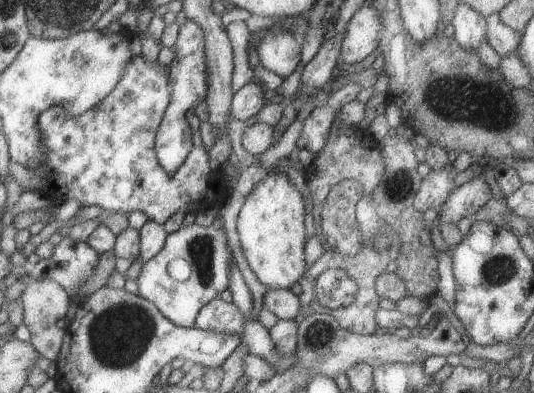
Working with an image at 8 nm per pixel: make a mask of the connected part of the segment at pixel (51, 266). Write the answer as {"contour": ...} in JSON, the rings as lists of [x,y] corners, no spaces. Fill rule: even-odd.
{"contour":[[[66,235],[54,245],[50,257],[31,265],[26,269],[26,274],[32,280],[56,281],[66,294],[72,297],[76,295],[78,287],[86,281],[87,276],[92,275],[98,255],[85,242],[75,241]]]}

